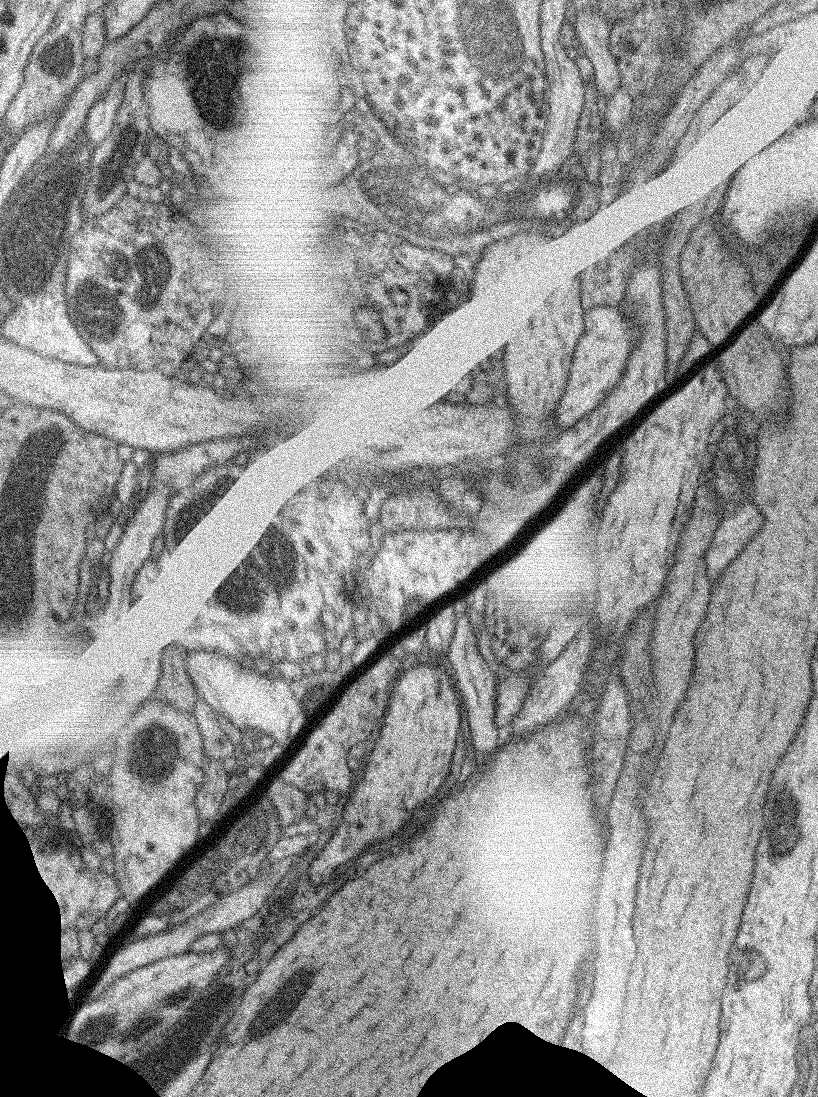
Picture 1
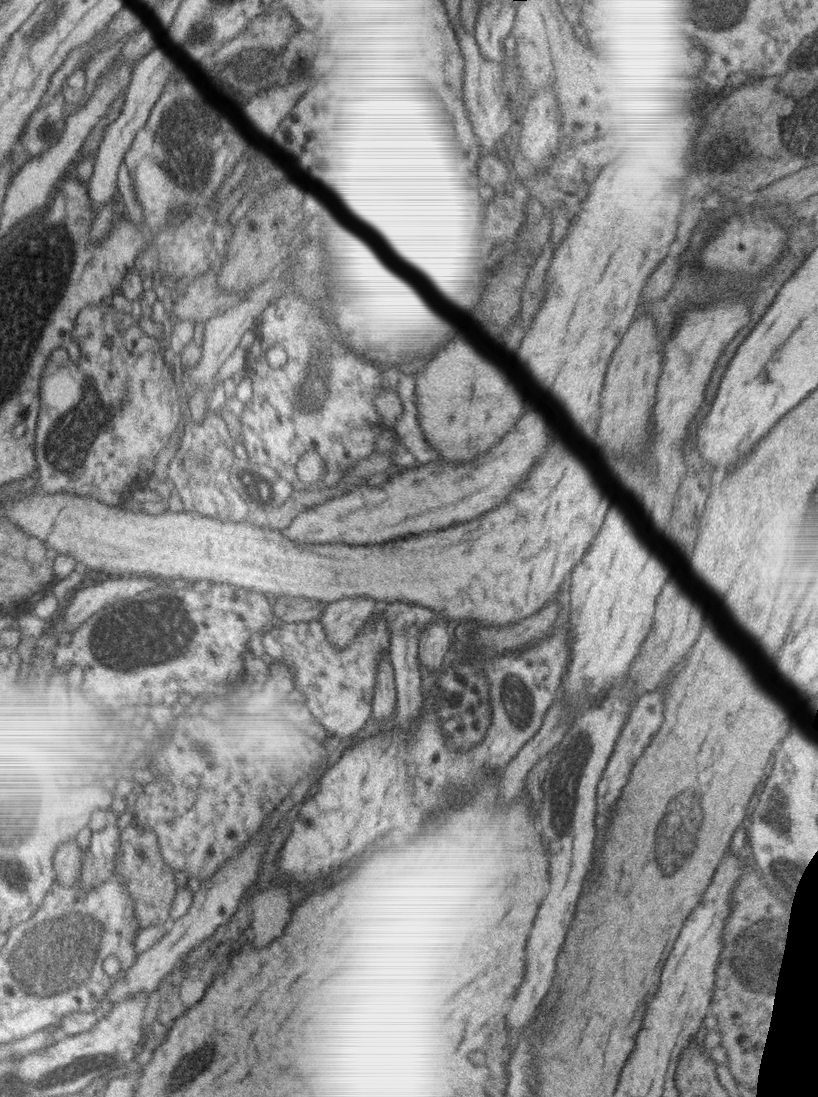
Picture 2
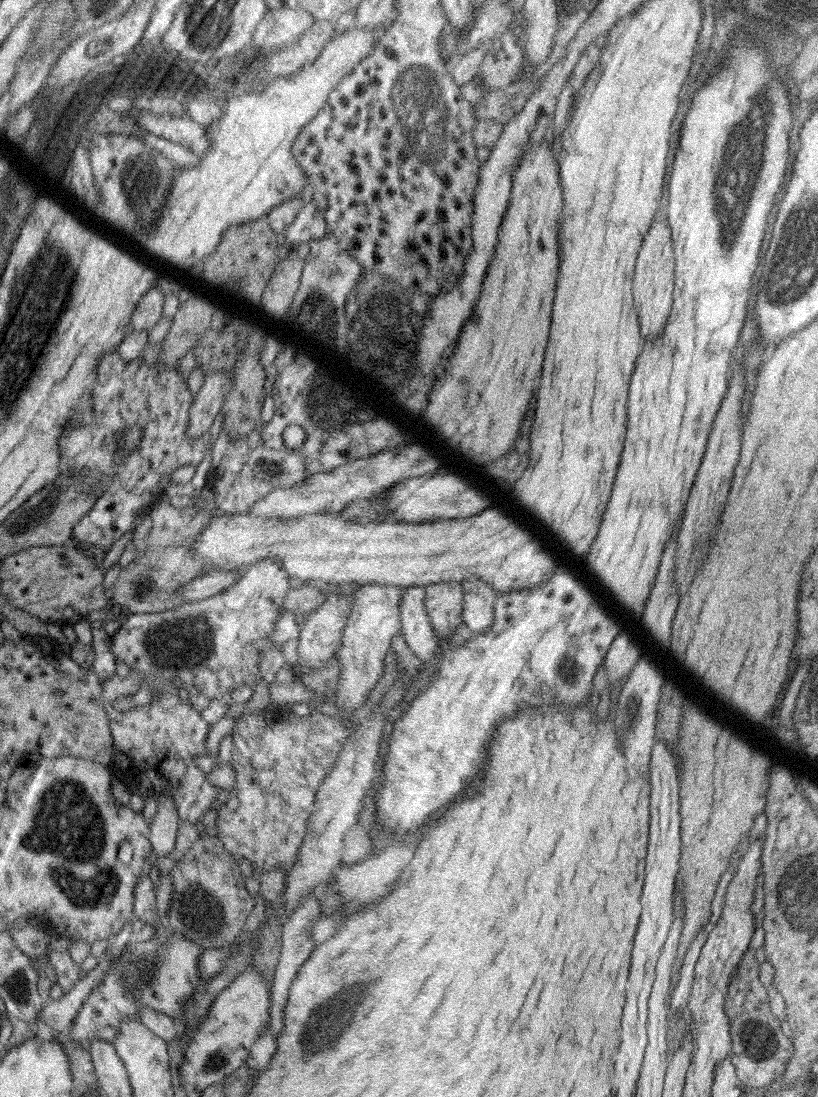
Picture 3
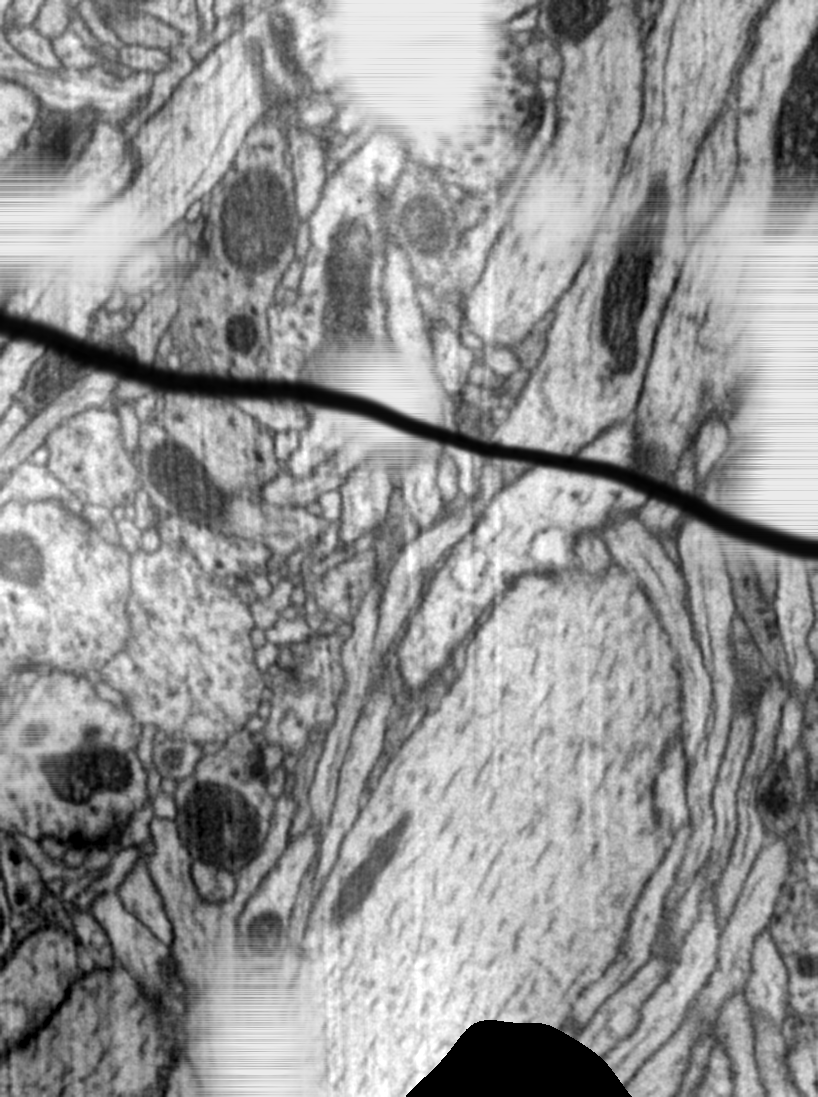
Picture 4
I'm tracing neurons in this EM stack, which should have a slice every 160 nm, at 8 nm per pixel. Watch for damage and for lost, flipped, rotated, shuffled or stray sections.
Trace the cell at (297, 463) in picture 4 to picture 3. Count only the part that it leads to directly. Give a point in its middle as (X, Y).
(202, 644)

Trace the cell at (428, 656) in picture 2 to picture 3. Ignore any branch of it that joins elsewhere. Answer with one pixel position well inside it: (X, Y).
(479, 598)

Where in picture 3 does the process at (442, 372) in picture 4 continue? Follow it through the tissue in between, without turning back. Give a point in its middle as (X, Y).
(323, 493)

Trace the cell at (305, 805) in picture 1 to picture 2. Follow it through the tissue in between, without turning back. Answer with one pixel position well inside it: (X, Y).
(146, 878)

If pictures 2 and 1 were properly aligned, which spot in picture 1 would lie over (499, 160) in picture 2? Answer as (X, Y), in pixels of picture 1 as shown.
(565, 25)

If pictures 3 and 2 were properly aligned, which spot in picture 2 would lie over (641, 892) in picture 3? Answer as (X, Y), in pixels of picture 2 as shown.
(558, 950)

